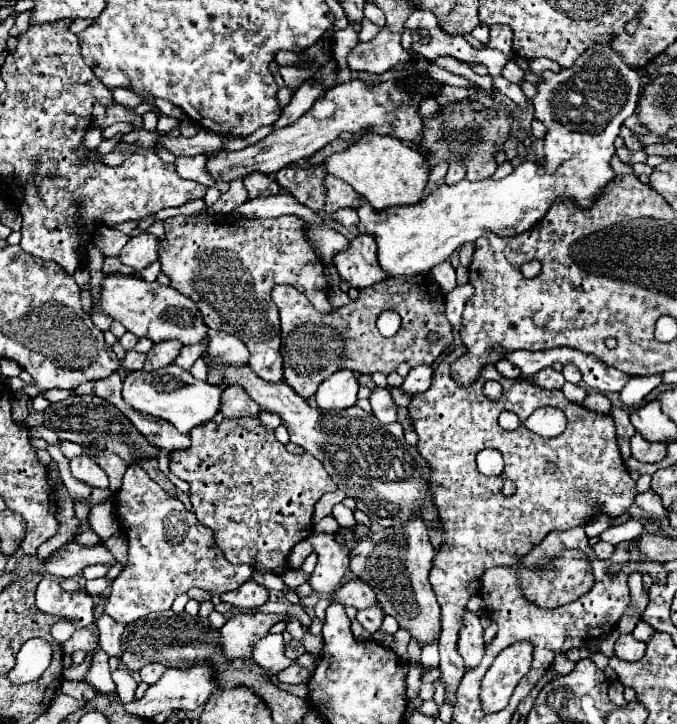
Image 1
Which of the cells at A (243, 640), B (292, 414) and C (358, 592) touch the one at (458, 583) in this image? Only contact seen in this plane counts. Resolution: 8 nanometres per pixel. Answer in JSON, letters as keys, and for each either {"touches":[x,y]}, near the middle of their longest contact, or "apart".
{"A":"apart","B":{"touches":[426,460]},"C":"apart"}

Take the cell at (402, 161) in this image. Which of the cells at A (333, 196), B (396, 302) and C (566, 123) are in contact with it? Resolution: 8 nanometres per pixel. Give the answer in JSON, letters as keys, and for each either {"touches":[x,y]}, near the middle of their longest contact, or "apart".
{"A":{"touches":[345,182]},"B":"apart","C":{"touches":[389,206]}}

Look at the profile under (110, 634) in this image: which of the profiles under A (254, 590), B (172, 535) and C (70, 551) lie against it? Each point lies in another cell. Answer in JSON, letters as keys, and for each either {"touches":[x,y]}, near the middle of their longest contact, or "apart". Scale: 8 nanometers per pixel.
{"A":"apart","B":{"touches":[113,618]},"C":"apart"}

